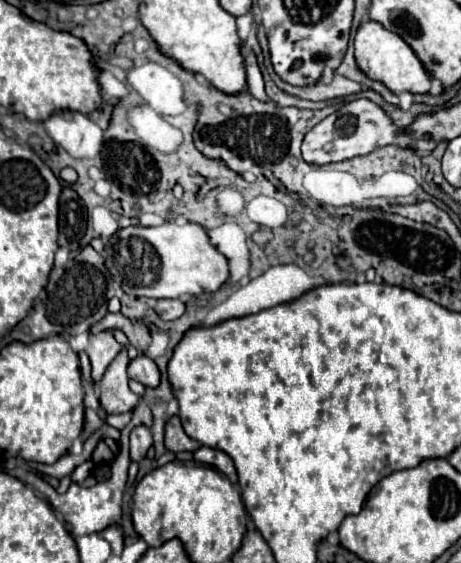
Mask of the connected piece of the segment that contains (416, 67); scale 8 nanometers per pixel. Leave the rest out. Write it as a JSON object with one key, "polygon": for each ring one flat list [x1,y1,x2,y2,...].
{"polygon":[[372,19,360,23,356,37,354,37,354,45,356,45,358,67,370,79,382,81,396,95,402,93,402,91,410,91,410,93,428,93,430,91,430,83,432,83,430,73,420,63,420,59,412,51,412,47,398,33,384,29,382,23,372,21]]}

